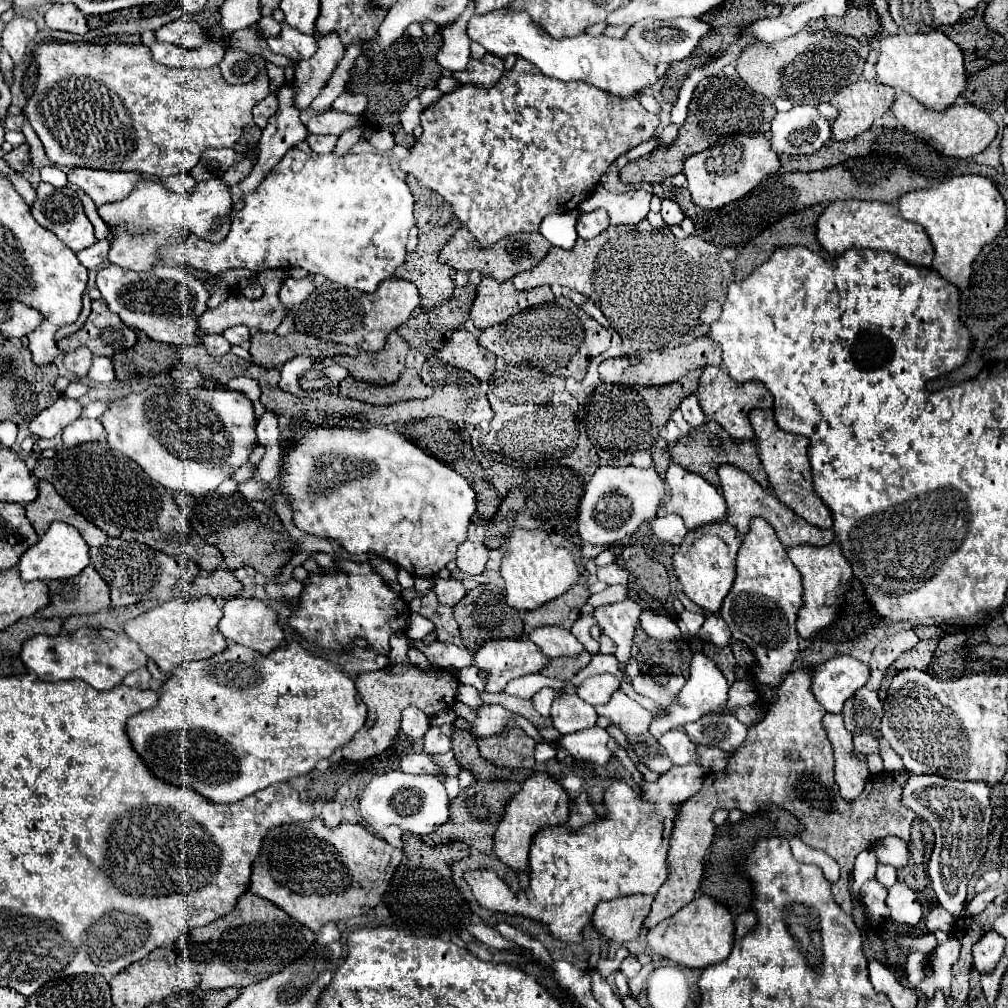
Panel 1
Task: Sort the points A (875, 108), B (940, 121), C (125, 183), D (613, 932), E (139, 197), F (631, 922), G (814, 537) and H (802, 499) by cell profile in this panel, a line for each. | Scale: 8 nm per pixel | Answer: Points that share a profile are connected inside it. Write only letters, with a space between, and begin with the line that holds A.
A
B
C
D F
E
G
H

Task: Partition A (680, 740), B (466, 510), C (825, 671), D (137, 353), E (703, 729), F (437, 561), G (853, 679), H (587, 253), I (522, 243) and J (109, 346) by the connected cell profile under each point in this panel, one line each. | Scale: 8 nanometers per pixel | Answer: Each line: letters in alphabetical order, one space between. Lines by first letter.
A
B F
C G
D
E
H
I
J

